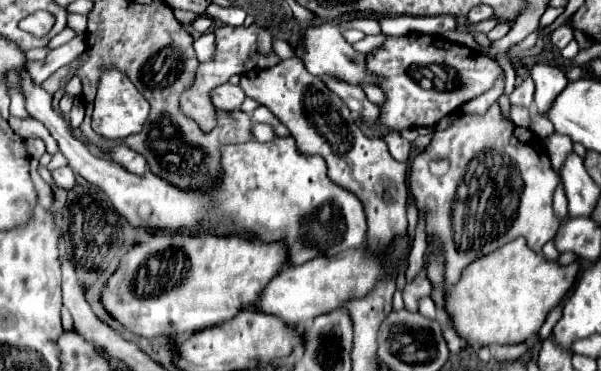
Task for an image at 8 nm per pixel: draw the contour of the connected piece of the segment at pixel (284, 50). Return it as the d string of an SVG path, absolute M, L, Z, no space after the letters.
M279 38L275 39L273 49L280 59L287 59L295 56L294 48L289 45L288 42Z

